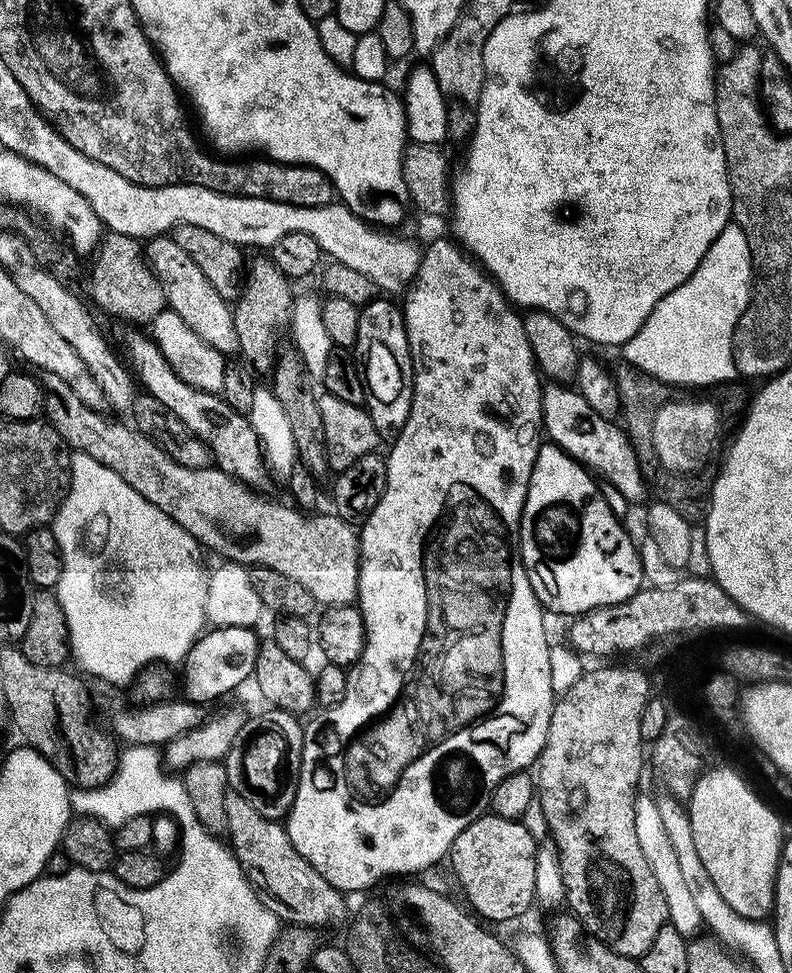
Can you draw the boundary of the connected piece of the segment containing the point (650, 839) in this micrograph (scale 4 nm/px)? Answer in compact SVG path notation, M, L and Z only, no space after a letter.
M637 795L634 802L634 834L638 834L638 846L646 862L650 862L650 870L658 882L658 890L666 898L666 910L668 911L668 923L673 924L686 938L692 938L701 931L704 919L698 914L698 905L681 873L678 863L678 854L674 854L674 846L670 846L670 837L666 834L666 826L658 815L658 806L650 795Z

